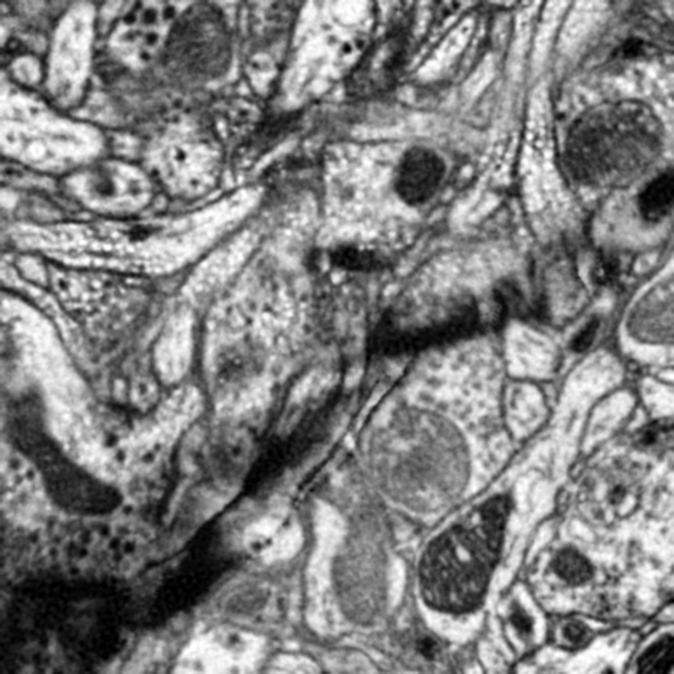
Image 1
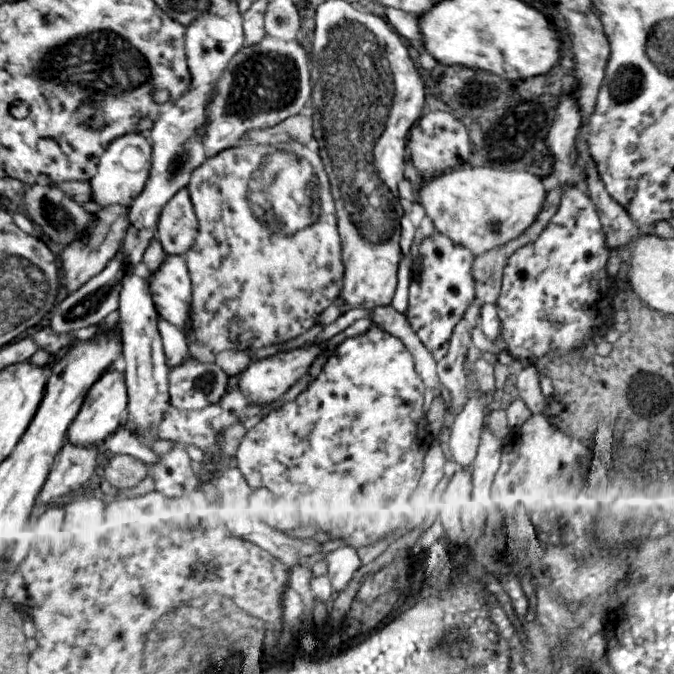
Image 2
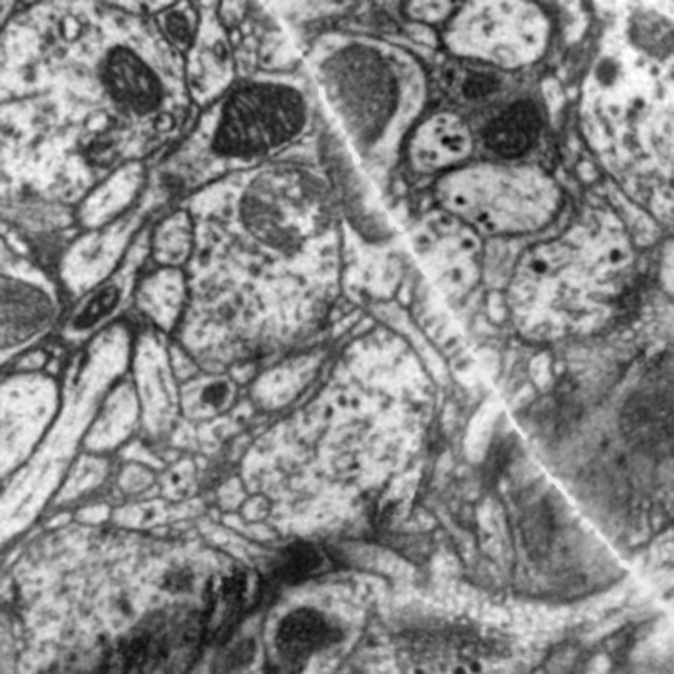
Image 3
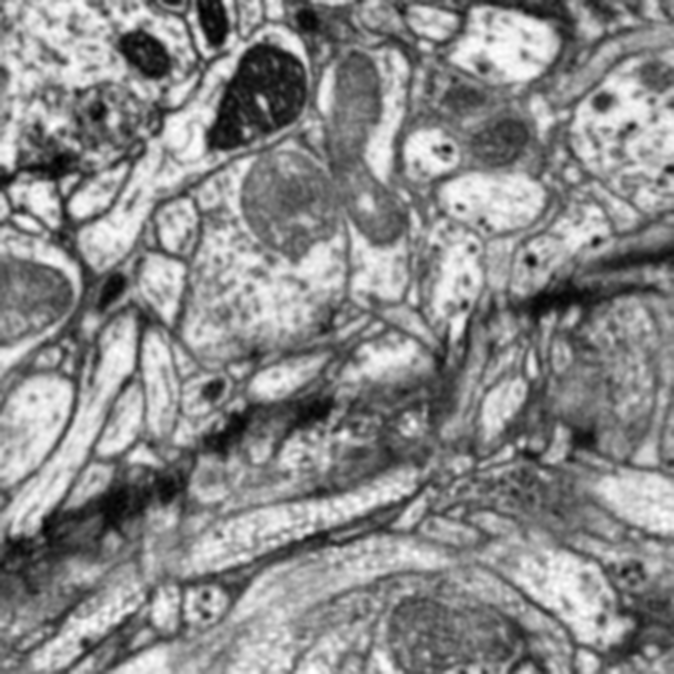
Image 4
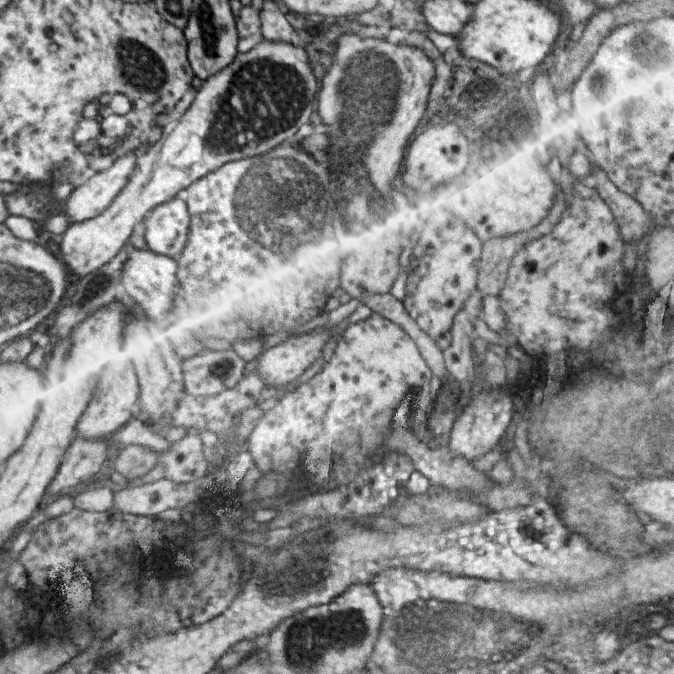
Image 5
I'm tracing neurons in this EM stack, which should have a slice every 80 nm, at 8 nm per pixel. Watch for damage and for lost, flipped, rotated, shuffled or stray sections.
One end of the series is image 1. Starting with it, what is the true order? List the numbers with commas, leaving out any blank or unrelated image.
1, 4, 5, 3, 2

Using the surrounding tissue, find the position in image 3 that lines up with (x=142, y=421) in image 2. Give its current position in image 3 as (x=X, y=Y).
(x=152, y=429)

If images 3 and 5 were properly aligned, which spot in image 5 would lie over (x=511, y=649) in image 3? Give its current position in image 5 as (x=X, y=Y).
(x=526, y=637)

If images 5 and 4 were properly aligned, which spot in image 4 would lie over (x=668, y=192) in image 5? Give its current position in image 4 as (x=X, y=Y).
(x=658, y=195)

